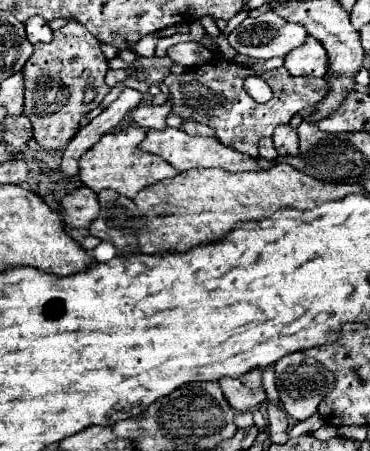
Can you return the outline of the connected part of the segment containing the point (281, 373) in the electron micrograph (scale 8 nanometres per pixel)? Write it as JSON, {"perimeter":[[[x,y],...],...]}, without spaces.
{"perimeter":[[[295,352],[289,356],[283,356],[283,360],[279,360],[275,364],[275,384],[279,390],[279,400],[283,410],[287,412],[289,420],[293,424],[309,420],[313,414],[317,414],[317,406],[323,400],[323,396],[327,396],[327,392],[331,392],[333,384],[335,384],[335,374],[329,372],[323,364],[319,364],[315,358],[309,358],[303,352]]]}

